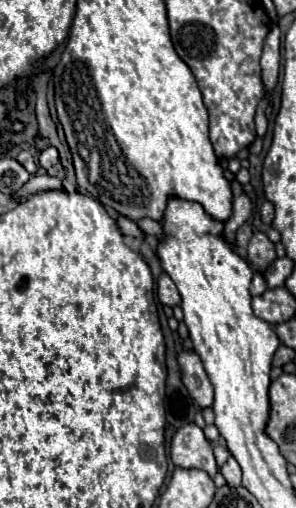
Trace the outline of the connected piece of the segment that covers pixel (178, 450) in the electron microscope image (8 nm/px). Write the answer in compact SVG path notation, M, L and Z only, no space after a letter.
M186 424L176 432L170 446L170 458L174 466L186 468L186 470L192 470L192 468L204 470L208 472L210 478L218 474L218 464L214 460L212 446L196 424Z

